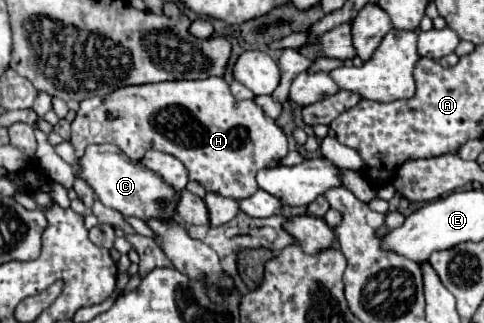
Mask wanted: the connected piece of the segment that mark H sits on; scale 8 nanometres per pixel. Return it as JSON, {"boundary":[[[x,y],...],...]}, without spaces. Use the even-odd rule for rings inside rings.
{"boundary":[[[222,77],[118,87],[104,97],[82,101],[76,119],[72,121],[72,145],[76,149],[76,157],[82,157],[84,149],[92,143],[112,143],[134,161],[140,161],[148,149],[170,153],[184,163],[190,181],[200,183],[208,193],[218,193],[230,199],[250,197],[258,189],[254,179],[256,173],[266,167],[278,167],[278,161],[288,153],[288,139],[284,131],[266,117],[252,99],[236,101]]]}

